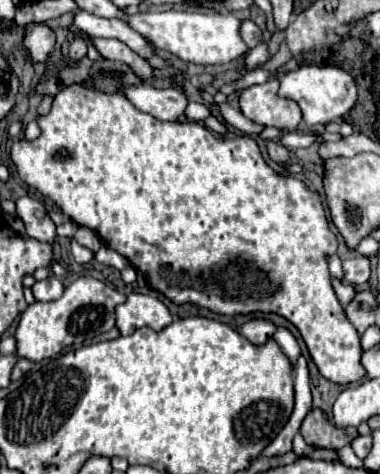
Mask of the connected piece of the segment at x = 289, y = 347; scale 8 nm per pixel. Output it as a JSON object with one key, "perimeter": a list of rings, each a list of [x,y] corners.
{"perimeter":[[[280,327],[280,329],[276,331],[274,339],[276,339],[276,343],[280,345],[280,349],[284,351],[284,355],[290,359],[290,365],[292,365],[292,369],[294,369],[294,365],[296,365],[296,361],[298,361],[298,357],[300,357],[300,347],[298,347],[296,339],[292,337],[292,333],[290,333],[288,329],[282,329],[282,327]]]}

